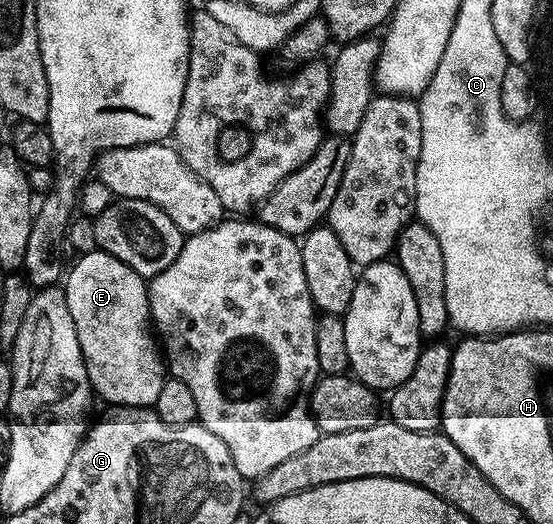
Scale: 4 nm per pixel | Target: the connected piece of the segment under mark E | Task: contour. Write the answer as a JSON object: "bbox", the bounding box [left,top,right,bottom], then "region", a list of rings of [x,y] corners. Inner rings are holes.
{"bbox":[64,251,164,407],"region":[[[97,251],[98,253],[86,253],[74,266],[69,266],[68,272],[65,274],[64,292],[66,295],[66,302],[68,303],[68,311],[72,315],[72,323],[76,323],[76,335],[80,339],[80,351],[86,360],[86,370],[90,376],[90,383],[95,394],[98,393],[106,401],[111,401],[109,404],[114,407],[153,407],[156,399],[160,395],[160,387],[164,380],[164,357],[160,352],[160,345],[157,340],[150,338],[152,334],[152,318],[150,315],[150,295],[148,292],[148,281],[144,276],[134,270],[135,266],[129,261],[121,261],[118,257],[114,257],[111,253],[105,251]]]}

